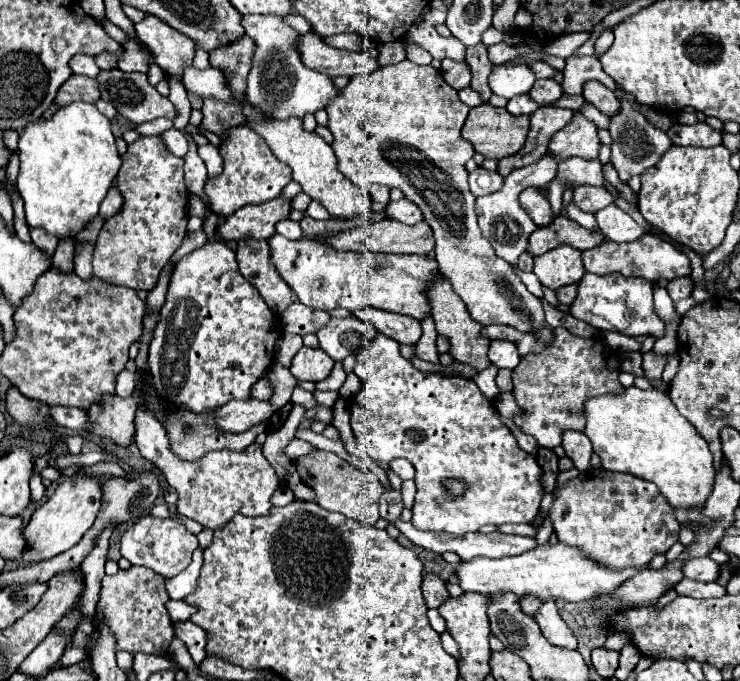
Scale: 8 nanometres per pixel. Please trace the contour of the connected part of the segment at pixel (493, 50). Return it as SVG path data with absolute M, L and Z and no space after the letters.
M500 42L500 44L494 44L488 48L488 54L490 54L490 62L492 64L504 64L512 58L520 58L518 50L506 42Z

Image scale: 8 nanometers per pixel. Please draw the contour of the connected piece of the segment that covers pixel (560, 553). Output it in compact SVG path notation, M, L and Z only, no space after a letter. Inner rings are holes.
M544 544L526 554L512 558L474 558L470 562L462 562L458 566L460 588L466 592L482 592L482 594L502 594L512 592L522 600L526 594L532 594L540 600L566 600L566 602L582 602L594 596L594 592L608 592L618 588L624 580L636 574L636 568L626 568L622 572L612 572L602 568L598 562L586 558L578 548L566 544Z

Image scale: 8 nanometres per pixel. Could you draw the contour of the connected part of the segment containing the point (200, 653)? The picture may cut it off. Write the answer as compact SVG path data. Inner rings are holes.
M176 622L174 628L176 628L176 638L180 638L186 644L194 662L200 664L206 658L206 634L196 624L190 622Z

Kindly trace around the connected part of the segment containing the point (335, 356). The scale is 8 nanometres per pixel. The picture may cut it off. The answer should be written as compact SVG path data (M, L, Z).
M332 318L328 326L324 326L316 336L320 340L320 348L332 360L344 360L350 354L366 348L370 340L376 336L376 328L358 318Z

